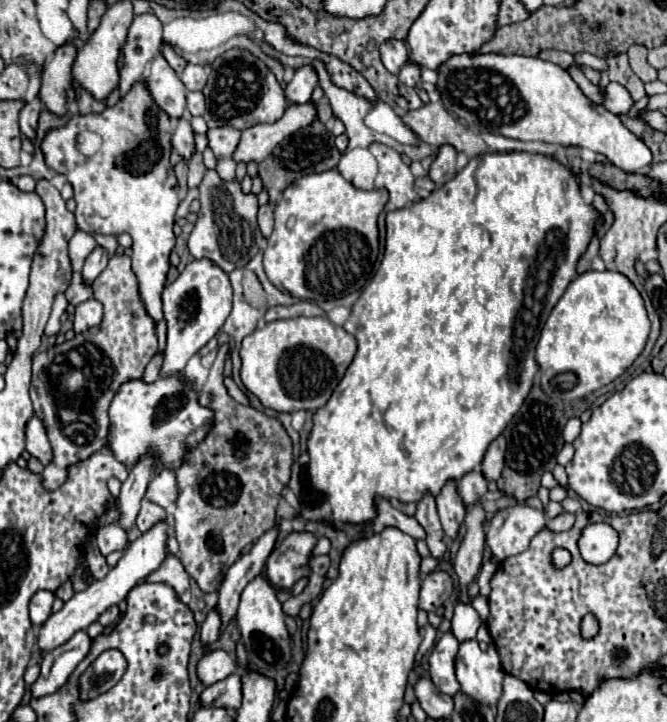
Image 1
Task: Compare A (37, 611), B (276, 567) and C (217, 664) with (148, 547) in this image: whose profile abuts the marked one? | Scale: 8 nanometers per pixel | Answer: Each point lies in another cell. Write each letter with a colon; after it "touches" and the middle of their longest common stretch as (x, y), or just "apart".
A: touches (45, 621)
B: apart
C: apart

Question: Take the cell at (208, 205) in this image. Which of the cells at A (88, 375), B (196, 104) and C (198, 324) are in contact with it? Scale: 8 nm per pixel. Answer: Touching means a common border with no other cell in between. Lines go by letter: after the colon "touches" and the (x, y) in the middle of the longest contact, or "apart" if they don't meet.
A: apart
B: apart
C: touches (213, 262)

